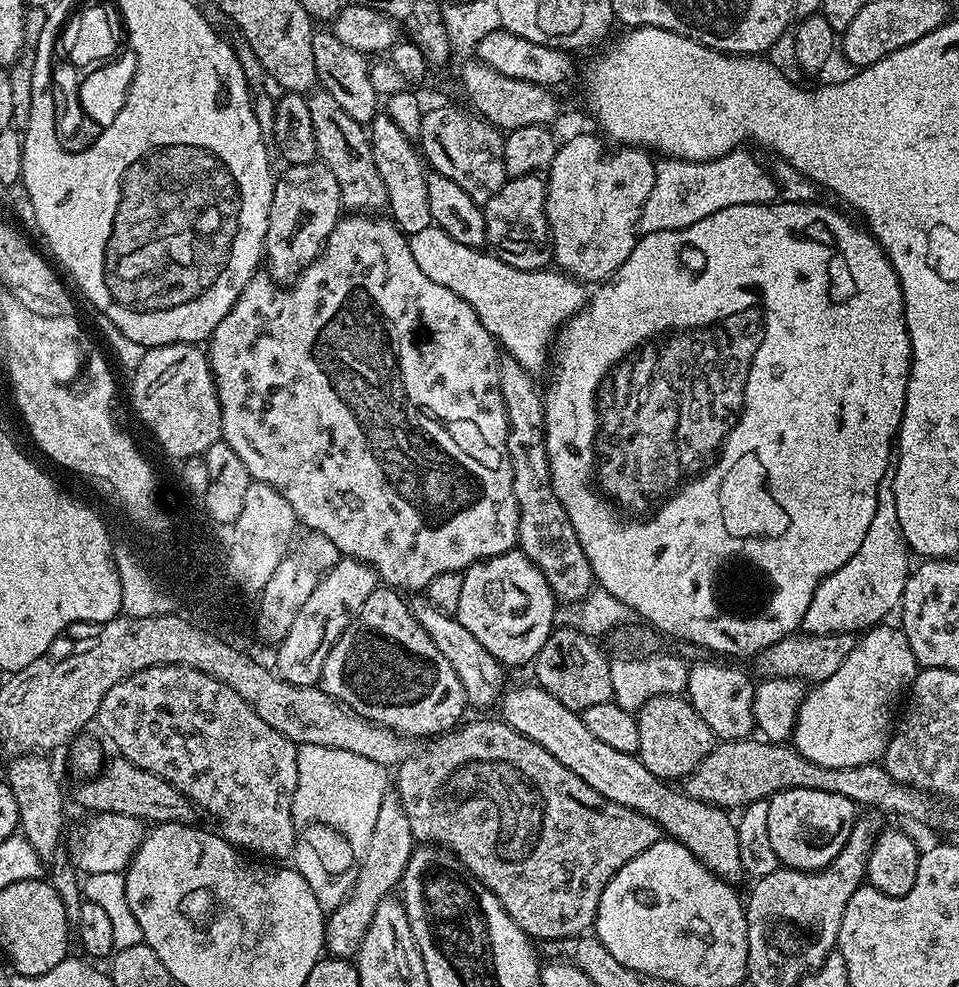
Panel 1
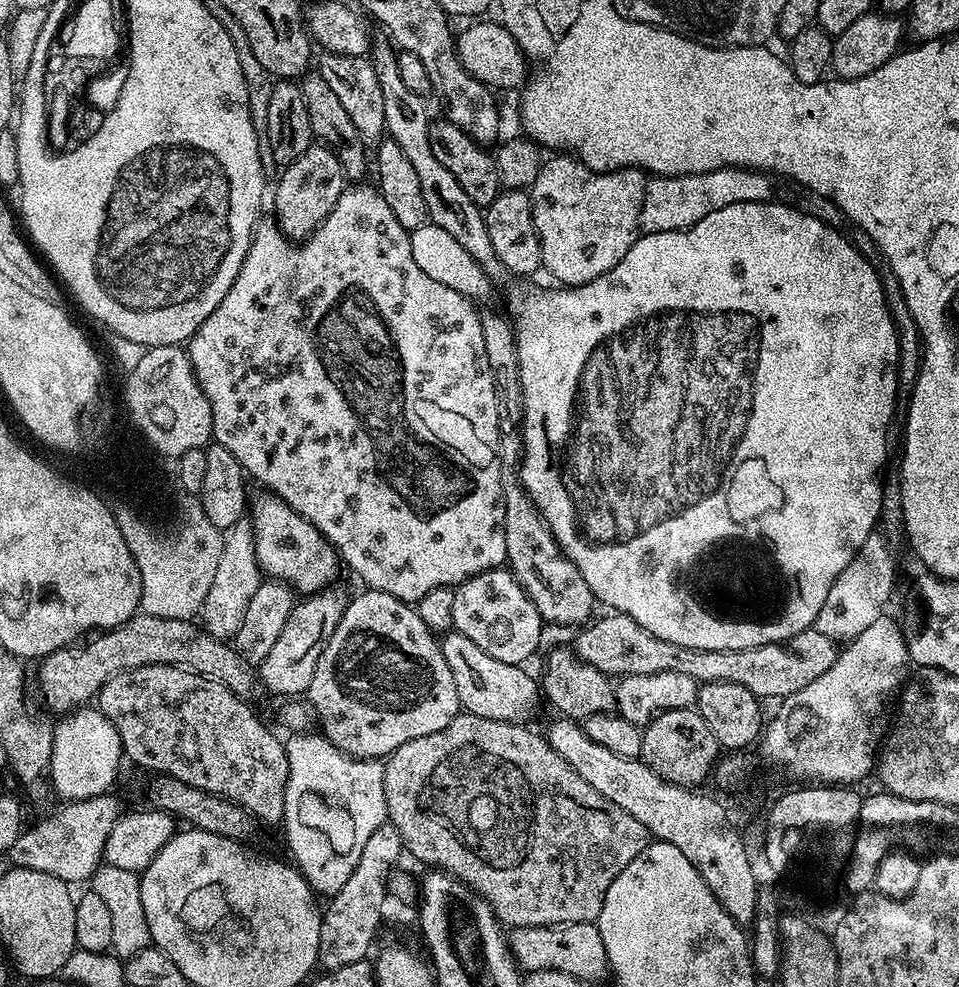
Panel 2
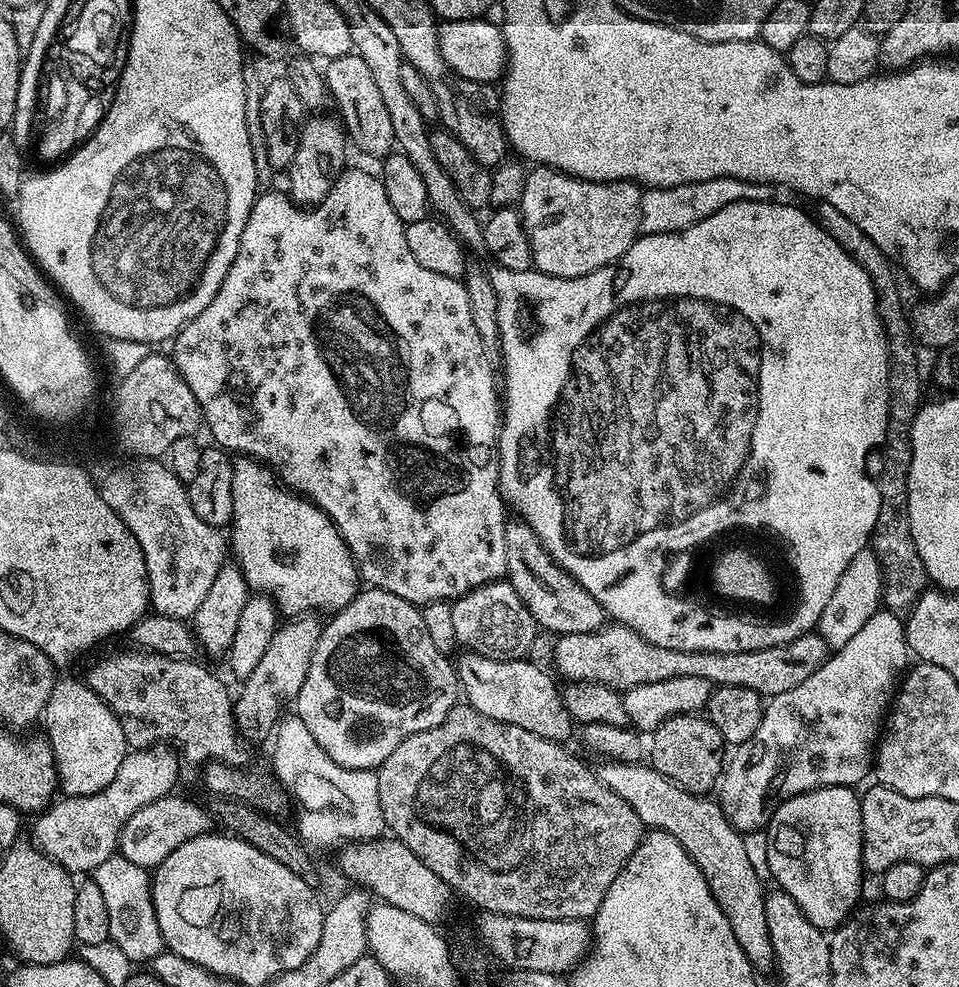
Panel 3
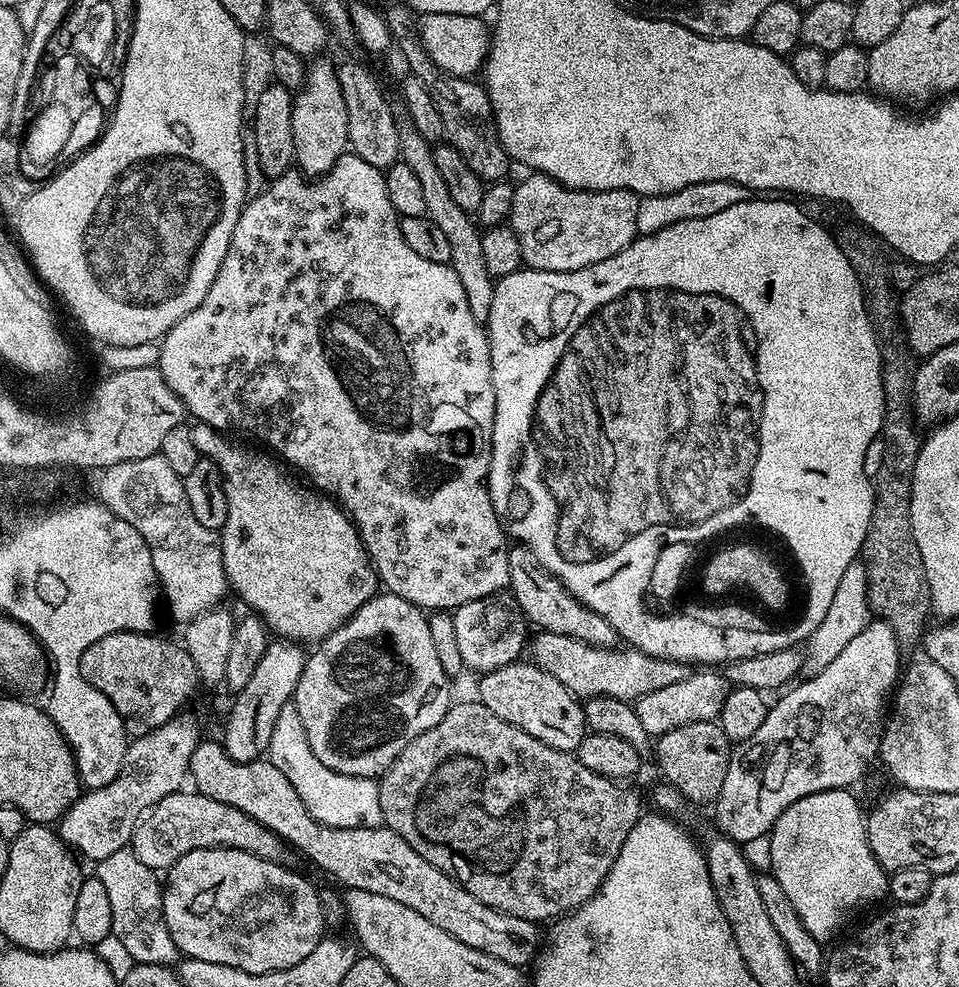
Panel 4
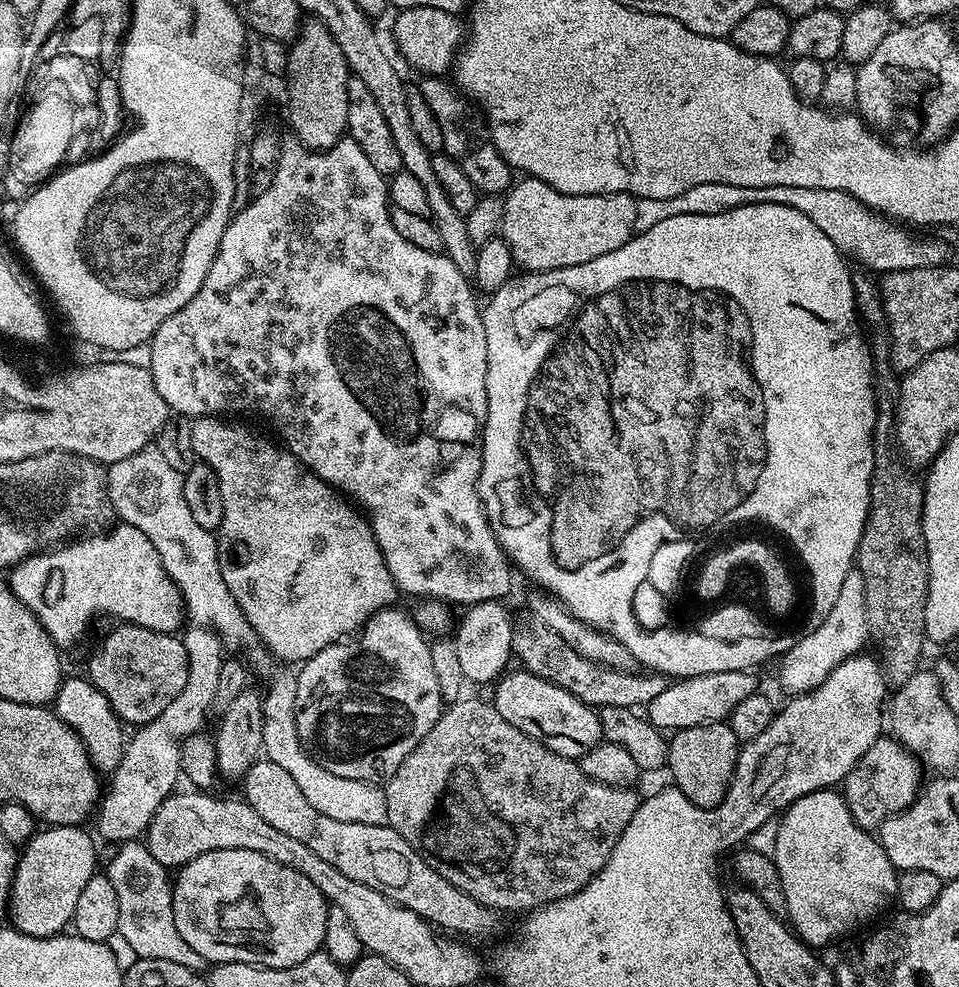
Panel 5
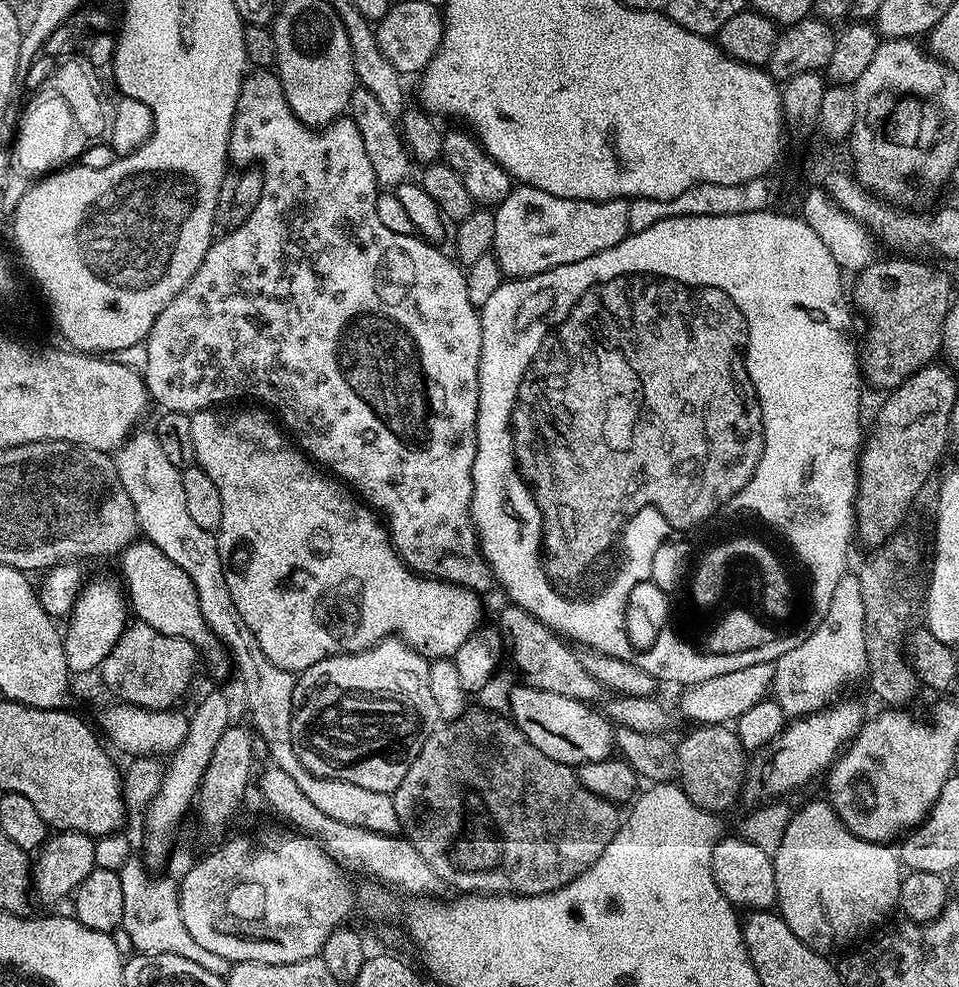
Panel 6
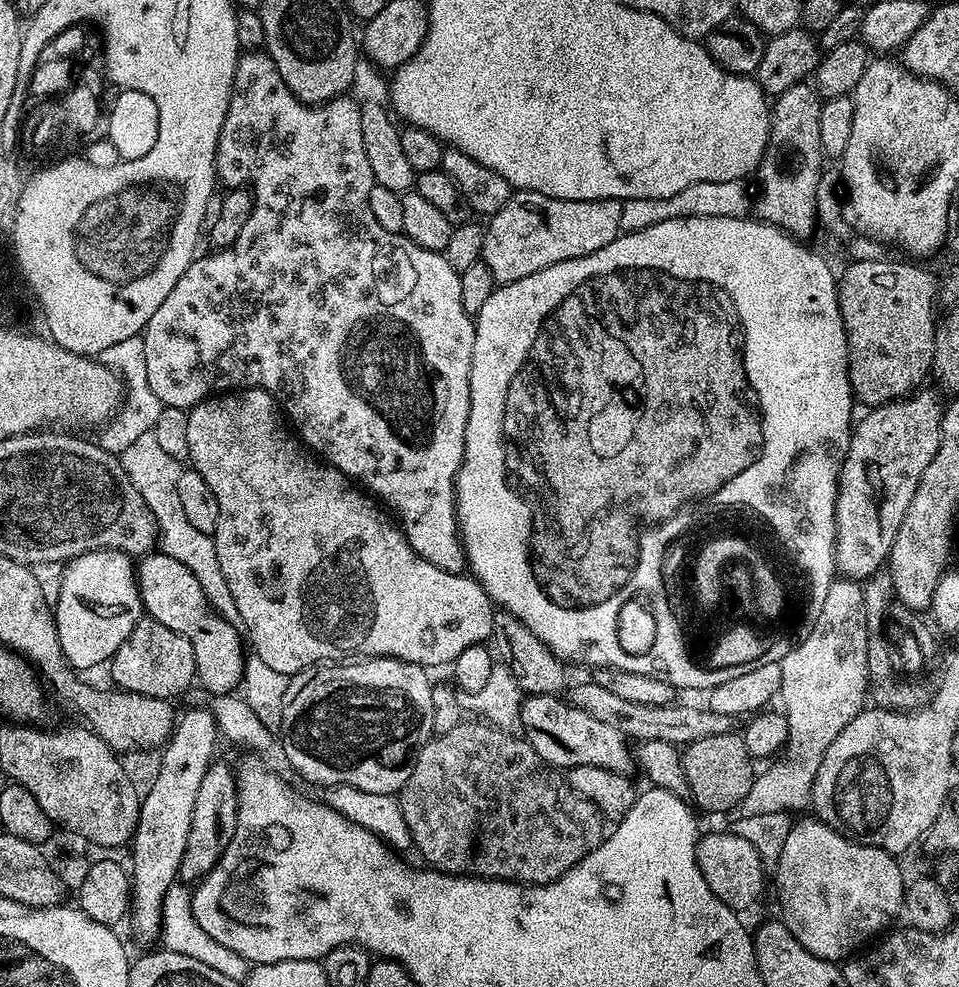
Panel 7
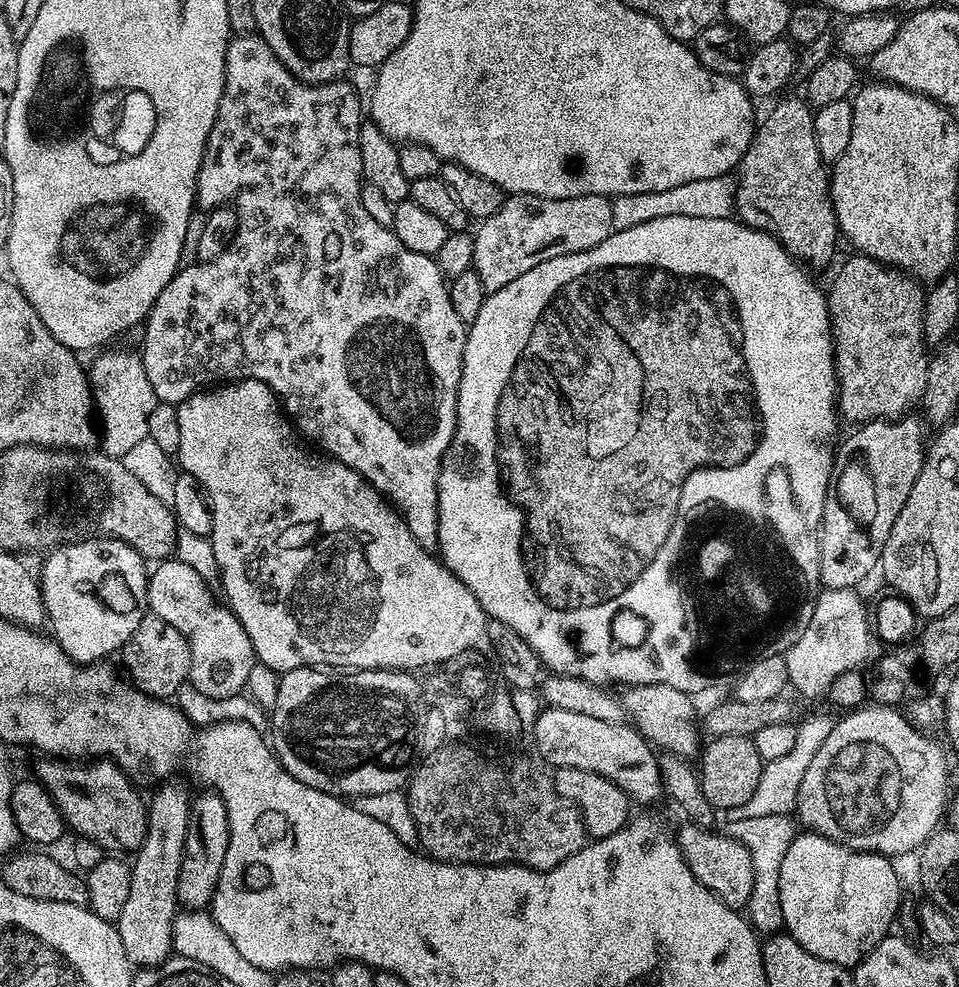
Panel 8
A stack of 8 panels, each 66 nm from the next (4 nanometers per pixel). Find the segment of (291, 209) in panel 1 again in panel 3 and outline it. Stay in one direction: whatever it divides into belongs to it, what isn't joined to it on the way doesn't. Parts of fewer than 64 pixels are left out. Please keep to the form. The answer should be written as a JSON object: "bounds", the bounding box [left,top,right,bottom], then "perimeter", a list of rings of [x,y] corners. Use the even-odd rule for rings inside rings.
{"bounds":[287,114,350,206],"perimeter":[[[312,114],[303,121],[299,129],[297,153],[288,164],[287,195],[291,196],[295,203],[301,206],[315,206],[321,204],[330,194],[334,182],[346,171],[344,159],[350,153],[350,144],[346,139],[346,133],[339,119],[324,116],[326,114]]]}

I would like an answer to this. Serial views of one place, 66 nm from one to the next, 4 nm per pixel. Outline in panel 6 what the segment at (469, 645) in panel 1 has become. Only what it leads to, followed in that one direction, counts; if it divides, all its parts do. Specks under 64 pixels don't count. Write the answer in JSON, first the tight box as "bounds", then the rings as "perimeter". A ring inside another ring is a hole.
{"bounds":[508,683,614,766],"perimeter":[[[521,683],[508,696],[510,719],[522,734],[546,758],[554,758],[554,762],[579,766],[586,762],[598,762],[609,759],[614,752],[612,721],[604,714],[595,712],[591,703],[566,698],[562,694],[543,692],[540,688],[532,688],[529,684]]]}

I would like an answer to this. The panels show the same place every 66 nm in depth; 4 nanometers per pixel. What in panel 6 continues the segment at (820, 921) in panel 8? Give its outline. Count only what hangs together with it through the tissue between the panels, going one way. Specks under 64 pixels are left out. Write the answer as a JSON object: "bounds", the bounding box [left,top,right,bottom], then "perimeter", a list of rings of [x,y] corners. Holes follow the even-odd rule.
{"bounds":[772,801,904,952],"perimeter":[[[827,801],[812,802],[799,811],[796,810],[790,817],[790,822],[785,829],[781,844],[777,852],[772,856],[775,866],[775,890],[777,899],[777,909],[790,930],[804,944],[819,952],[830,952],[832,948],[838,948],[870,931],[878,924],[882,923],[886,916],[898,906],[898,893],[901,890],[901,878],[904,875],[903,865],[900,863],[899,855],[893,847],[885,844],[872,843],[869,840],[858,838],[845,826],[838,818]]]}

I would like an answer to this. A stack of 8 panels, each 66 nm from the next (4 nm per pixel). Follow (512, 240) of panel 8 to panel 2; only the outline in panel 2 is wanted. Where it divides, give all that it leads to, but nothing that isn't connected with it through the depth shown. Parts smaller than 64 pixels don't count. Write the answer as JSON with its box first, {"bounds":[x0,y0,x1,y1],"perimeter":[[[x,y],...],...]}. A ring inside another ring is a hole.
{"bounds":[530,154,649,286],"perimeter":[[[552,154],[543,161],[530,195],[542,246],[542,268],[560,286],[585,284],[606,274],[634,246],[649,177],[639,168],[596,172],[575,155]]]}

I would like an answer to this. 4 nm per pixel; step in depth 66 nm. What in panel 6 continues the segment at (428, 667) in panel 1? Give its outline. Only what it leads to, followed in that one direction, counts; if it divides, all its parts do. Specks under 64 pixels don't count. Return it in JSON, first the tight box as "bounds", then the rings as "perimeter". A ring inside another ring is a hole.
{"bounds":[290,638,441,794],"perimeter":[[[389,638],[379,640],[373,648],[367,648],[361,652],[346,652],[342,656],[331,656],[314,666],[310,666],[306,671],[296,676],[296,689],[292,699],[292,721],[290,722],[290,738],[292,739],[292,749],[294,754],[298,754],[298,762],[310,770],[310,774],[321,776],[322,778],[334,778],[342,782],[354,782],[354,786],[362,786],[366,790],[378,790],[389,794],[395,792],[398,786],[402,786],[402,778],[406,778],[406,770],[414,762],[414,758],[422,750],[426,738],[435,732],[441,723],[438,714],[438,706],[434,706],[434,693],[430,690],[430,670],[429,661],[422,654],[418,654],[416,649],[411,648],[399,638]]]}

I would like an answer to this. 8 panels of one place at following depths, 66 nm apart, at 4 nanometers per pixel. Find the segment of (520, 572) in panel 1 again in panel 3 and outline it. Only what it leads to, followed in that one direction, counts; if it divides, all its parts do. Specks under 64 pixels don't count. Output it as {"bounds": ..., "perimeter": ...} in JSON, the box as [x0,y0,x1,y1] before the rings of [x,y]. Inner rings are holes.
{"bounds":[451,579,538,660],"perimeter":[[[507,579],[478,586],[464,596],[457,596],[451,605],[454,634],[461,649],[495,660],[519,660],[529,655],[538,625],[530,610],[526,610],[522,598],[514,594],[514,586]]]}

